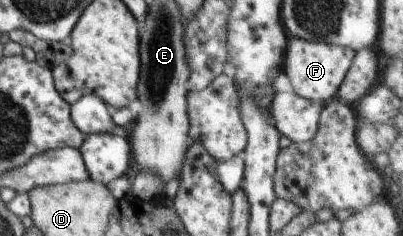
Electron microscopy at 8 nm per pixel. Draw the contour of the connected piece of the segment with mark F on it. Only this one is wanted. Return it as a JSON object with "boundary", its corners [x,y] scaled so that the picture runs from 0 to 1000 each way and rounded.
{"boundary":[[[720,153],[705,237],[702,297],[734,398],[757,419],[811,441],[836,415],[839,377],[873,280],[878,233],[881,212],[844,191],[769,178]]]}

